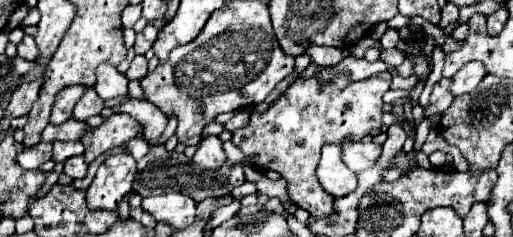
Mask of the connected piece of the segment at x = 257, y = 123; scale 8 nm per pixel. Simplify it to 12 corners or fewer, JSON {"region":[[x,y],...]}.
{"region":[[380,72],[338,90],[296,80],[232,134],[316,218],[334,212],[324,144],[382,126]]}

